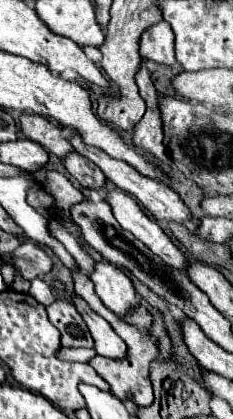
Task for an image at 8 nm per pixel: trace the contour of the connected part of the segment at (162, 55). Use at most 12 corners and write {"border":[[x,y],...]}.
{"border":[[160,21],[140,37],[142,59],[174,65],[174,33]]}

